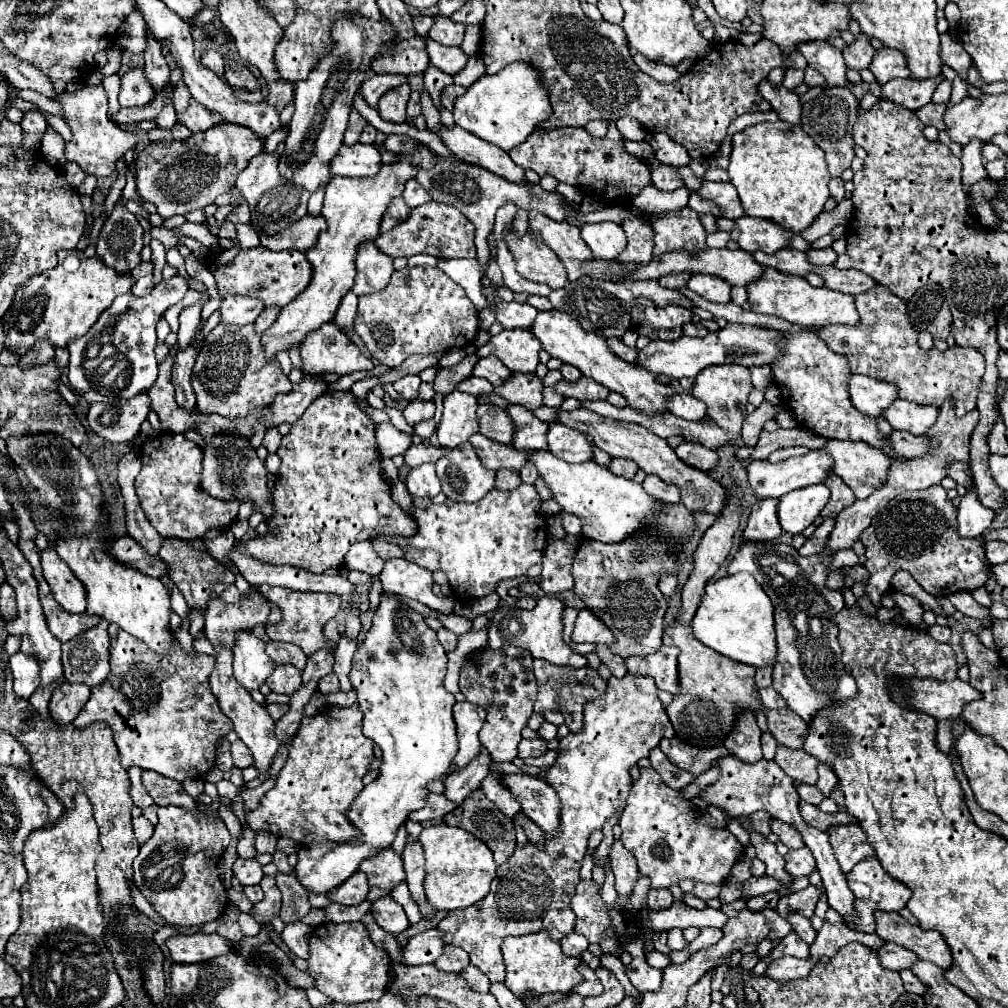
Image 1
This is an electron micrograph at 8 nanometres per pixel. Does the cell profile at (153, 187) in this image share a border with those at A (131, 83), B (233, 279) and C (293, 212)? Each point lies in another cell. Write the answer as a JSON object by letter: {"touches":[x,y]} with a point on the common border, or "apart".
{"A":"apart","B":"apart","C":{"touches":[245,166]}}

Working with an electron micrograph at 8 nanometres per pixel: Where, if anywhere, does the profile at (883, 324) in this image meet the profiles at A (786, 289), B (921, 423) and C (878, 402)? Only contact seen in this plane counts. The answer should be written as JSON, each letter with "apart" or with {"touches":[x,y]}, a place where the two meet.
{"A":{"touches":[844,323]},"B":{"touches":[918,404]},"C":{"touches":[880,380]}}

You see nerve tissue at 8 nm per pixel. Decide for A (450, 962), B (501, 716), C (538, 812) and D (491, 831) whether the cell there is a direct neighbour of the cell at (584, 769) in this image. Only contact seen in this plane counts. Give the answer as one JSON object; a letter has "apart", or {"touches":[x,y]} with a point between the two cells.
{"A":{"touches":[462,948]},"B":"apart","C":{"touches":[559,807]},"D":{"touches":[508,857]}}

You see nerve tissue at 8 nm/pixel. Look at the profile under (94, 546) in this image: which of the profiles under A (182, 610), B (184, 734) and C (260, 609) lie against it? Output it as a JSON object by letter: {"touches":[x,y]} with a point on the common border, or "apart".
{"A":{"touches":[170,601]},"B":{"touches":[145,643]},"C":"apart"}

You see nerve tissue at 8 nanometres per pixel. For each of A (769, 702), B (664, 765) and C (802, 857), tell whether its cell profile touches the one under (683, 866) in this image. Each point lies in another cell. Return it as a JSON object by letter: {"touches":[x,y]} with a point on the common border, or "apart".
{"A":"apart","B":{"touches":[662,779]},"C":"apart"}

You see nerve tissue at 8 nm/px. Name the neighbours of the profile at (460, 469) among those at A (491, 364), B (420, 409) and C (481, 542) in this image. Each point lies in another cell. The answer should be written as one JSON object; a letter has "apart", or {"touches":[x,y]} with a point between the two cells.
{"A":"apart","B":"apart","C":{"touches":[475,500]}}

